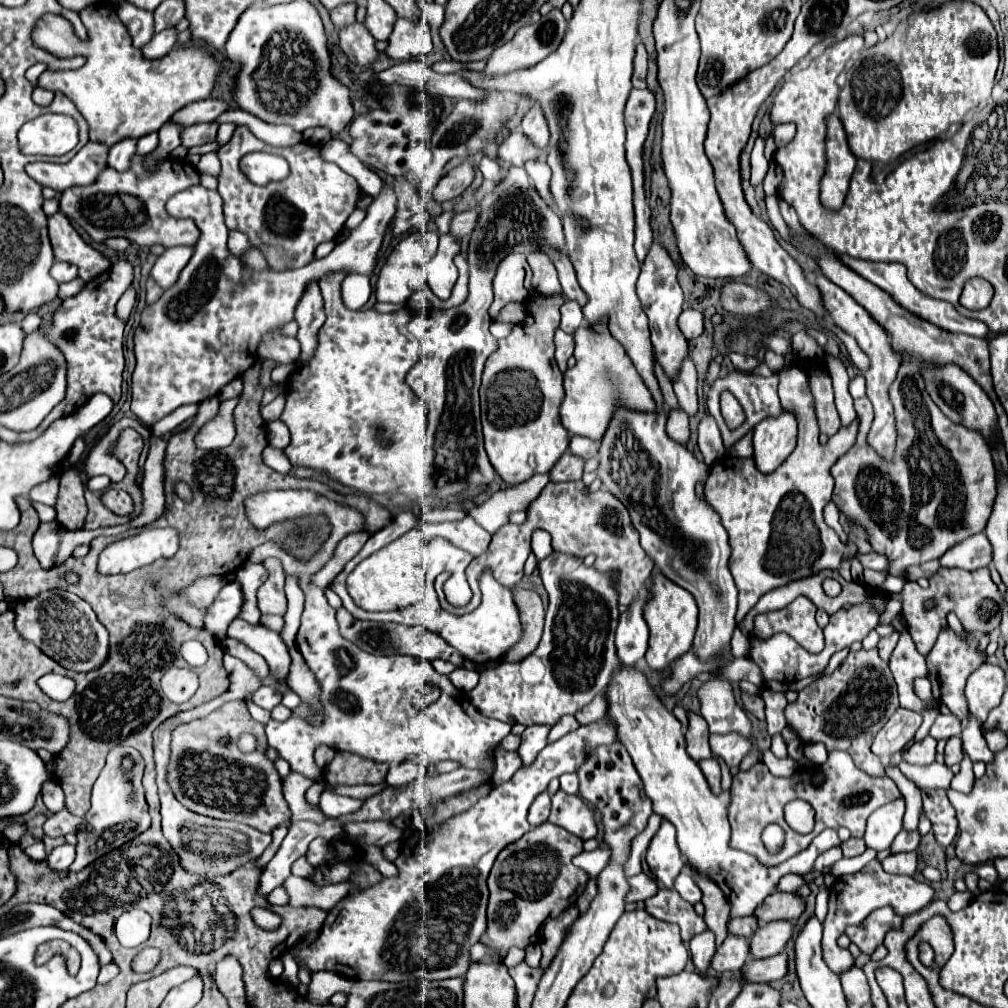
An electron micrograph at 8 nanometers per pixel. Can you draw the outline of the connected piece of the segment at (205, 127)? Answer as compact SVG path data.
M209 122L209 124L195 124L195 126L187 126L181 132L181 144L185 148L193 148L205 142L213 142L217 138L217 122Z

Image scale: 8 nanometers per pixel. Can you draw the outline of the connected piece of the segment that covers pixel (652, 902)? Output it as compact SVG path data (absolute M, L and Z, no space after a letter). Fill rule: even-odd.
M661 888L655 896L645 900L645 910L657 920L677 924L681 928L681 938L685 944L689 944L695 934L707 930L703 916L699 916L693 910L693 904L685 902L677 890Z

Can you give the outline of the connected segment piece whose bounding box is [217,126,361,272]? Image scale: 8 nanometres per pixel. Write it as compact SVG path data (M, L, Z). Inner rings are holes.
M237 126L233 140L217 150L221 160L219 194L223 198L225 224L229 230L241 230L249 236L253 248L261 250L269 268L275 272L297 270L313 260L317 244L333 240L345 226L349 214L357 206L361 188L353 176L337 164L327 162L319 154L319 146L299 142L287 148L275 148L255 138L245 126ZM247 152L269 152L289 162L289 176L265 186L253 184L241 170L241 158Z

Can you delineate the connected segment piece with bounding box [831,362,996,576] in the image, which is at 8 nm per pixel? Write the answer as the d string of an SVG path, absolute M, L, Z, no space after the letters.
M915 362L903 364L899 376L891 386L891 402L897 422L897 446L891 460L875 454L867 444L867 434L874 418L873 407L867 396L854 400L854 408L861 418L855 446L841 456L831 468L835 478L833 502L845 516L847 524L857 524L867 532L867 540L875 552L891 558L889 572L901 576L907 566L923 564L941 558L949 548L963 542L967 536L983 532L996 498L995 467L987 440L977 432L945 418L923 390L919 368Z

